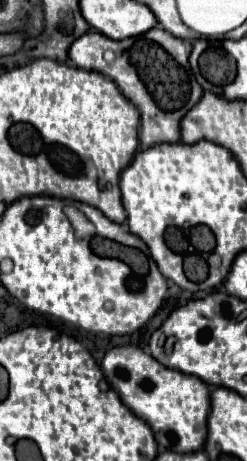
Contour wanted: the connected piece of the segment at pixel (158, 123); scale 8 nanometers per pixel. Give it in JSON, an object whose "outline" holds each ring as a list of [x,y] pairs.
{"outline":[[[154,26],[146,34],[126,40],[110,40],[100,32],[86,32],[80,40],[76,40],[70,46],[68,58],[74,66],[82,70],[100,72],[116,82],[120,92],[140,112],[140,128],[138,128],[140,148],[150,148],[162,142],[178,142],[180,118],[202,96],[202,88],[192,76],[188,64],[190,50],[192,42],[170,36],[160,26]]]}

